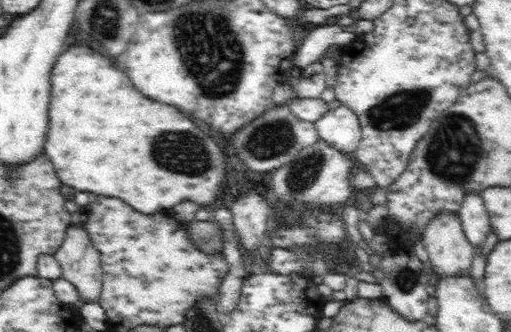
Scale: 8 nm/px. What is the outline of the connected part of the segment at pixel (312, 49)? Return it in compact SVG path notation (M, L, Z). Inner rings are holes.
M336 23L311 26L308 36L295 50L293 64L303 69L308 64L322 58L329 46L338 44L343 48L343 46L356 38L357 35L354 32L341 30L340 27L336 26Z

